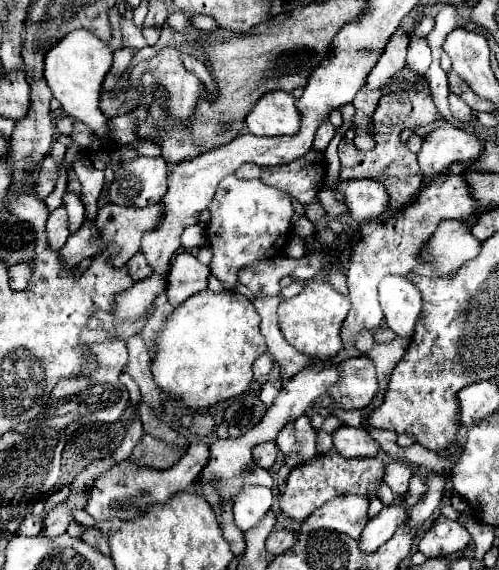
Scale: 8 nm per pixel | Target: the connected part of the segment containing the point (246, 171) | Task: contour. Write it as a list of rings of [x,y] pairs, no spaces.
[[[243,164],[237,172],[235,172],[237,178],[243,178],[243,180],[251,180],[251,178],[259,178],[261,176],[261,168],[257,164]]]

